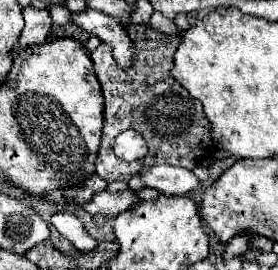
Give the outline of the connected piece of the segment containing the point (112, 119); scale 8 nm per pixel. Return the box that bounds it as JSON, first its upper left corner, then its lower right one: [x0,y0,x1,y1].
[90,23,216,183]

